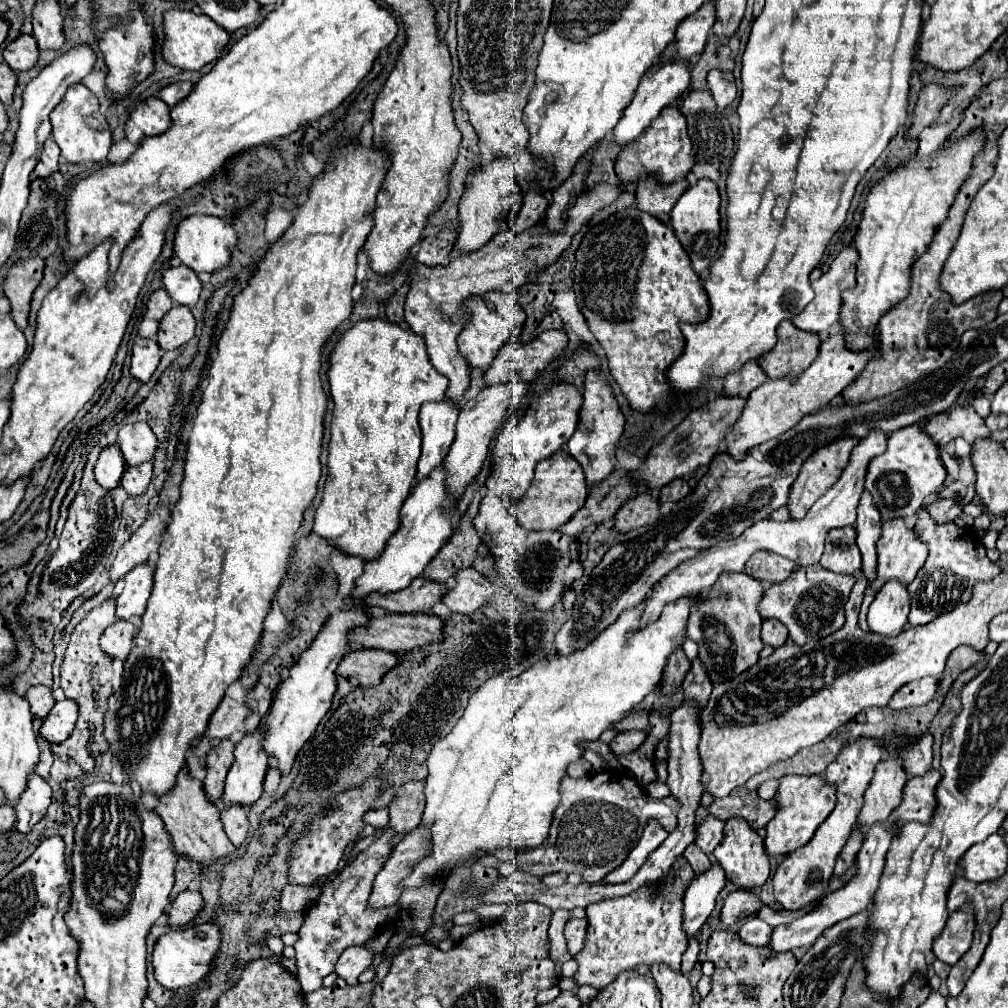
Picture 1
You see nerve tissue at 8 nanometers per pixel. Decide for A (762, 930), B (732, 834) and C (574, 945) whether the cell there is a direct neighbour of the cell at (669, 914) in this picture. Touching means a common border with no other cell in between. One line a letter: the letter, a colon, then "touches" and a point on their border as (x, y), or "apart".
A: apart
B: apart
C: touches (583, 938)

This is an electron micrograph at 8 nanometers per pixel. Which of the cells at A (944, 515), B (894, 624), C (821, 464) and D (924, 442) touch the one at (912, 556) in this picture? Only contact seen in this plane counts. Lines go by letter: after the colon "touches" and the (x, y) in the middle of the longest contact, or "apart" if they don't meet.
A: apart
B: touches (891, 579)
C: apart
D: touches (893, 518)

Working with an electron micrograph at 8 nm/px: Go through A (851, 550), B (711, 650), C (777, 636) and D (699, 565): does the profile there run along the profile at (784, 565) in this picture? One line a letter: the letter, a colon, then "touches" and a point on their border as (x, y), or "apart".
A: apart
B: touches (754, 577)
C: apart
D: touches (771, 551)

